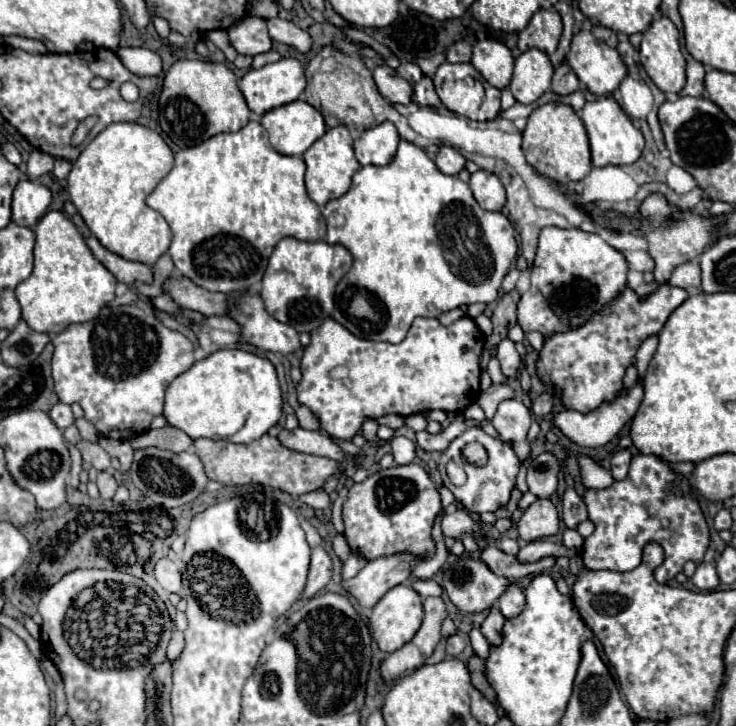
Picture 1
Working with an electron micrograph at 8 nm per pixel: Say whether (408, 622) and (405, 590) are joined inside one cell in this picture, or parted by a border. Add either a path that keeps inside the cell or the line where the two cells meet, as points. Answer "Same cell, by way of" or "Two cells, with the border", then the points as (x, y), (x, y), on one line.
Same cell, by way of (404, 620)

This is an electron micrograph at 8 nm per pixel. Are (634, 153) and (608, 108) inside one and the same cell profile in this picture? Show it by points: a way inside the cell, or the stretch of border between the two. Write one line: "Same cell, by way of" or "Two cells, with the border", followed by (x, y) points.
Same cell, by way of (627, 145), (612, 134)

